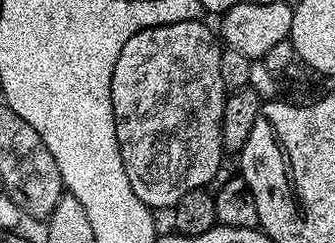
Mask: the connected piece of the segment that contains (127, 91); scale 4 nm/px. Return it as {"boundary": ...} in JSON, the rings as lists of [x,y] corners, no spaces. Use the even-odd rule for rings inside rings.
{"boundary":[[[182,21],[174,25],[158,25],[154,29],[142,29],[122,45],[122,53],[118,53],[118,65],[114,65],[114,81],[112,82],[112,104],[116,118],[116,132],[118,133],[118,149],[122,153],[122,165],[126,165],[126,177],[130,177],[130,185],[134,193],[138,193],[140,200],[153,209],[165,207],[171,209],[176,206],[186,193],[199,187],[207,188],[208,182],[222,166],[222,109],[226,98],[226,88],[222,85],[222,73],[218,69],[220,64],[221,44],[215,30],[207,27],[207,22]]]}

